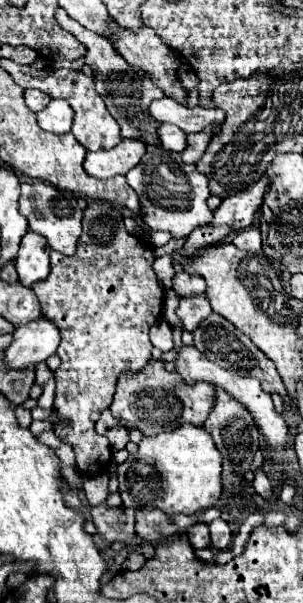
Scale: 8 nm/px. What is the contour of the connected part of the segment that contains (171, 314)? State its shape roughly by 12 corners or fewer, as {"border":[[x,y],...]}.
{"border":[[167,291],[165,297],[165,317],[171,323],[181,325],[175,315],[175,305],[179,297]]}

